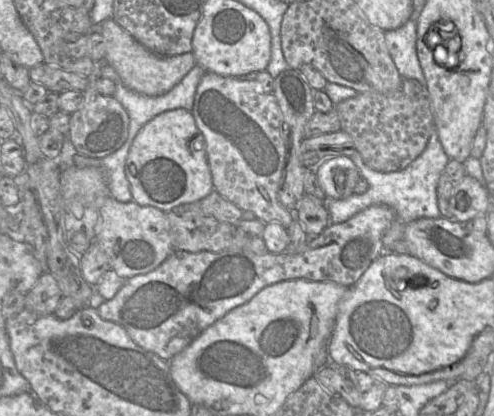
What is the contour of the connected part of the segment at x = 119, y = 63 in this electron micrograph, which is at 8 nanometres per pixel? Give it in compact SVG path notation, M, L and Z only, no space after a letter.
M112 17L102 23L102 35L106 42L105 61L120 76L123 84L129 89L149 95L160 96L171 90L197 64L192 52L174 56L159 56L122 28Z

